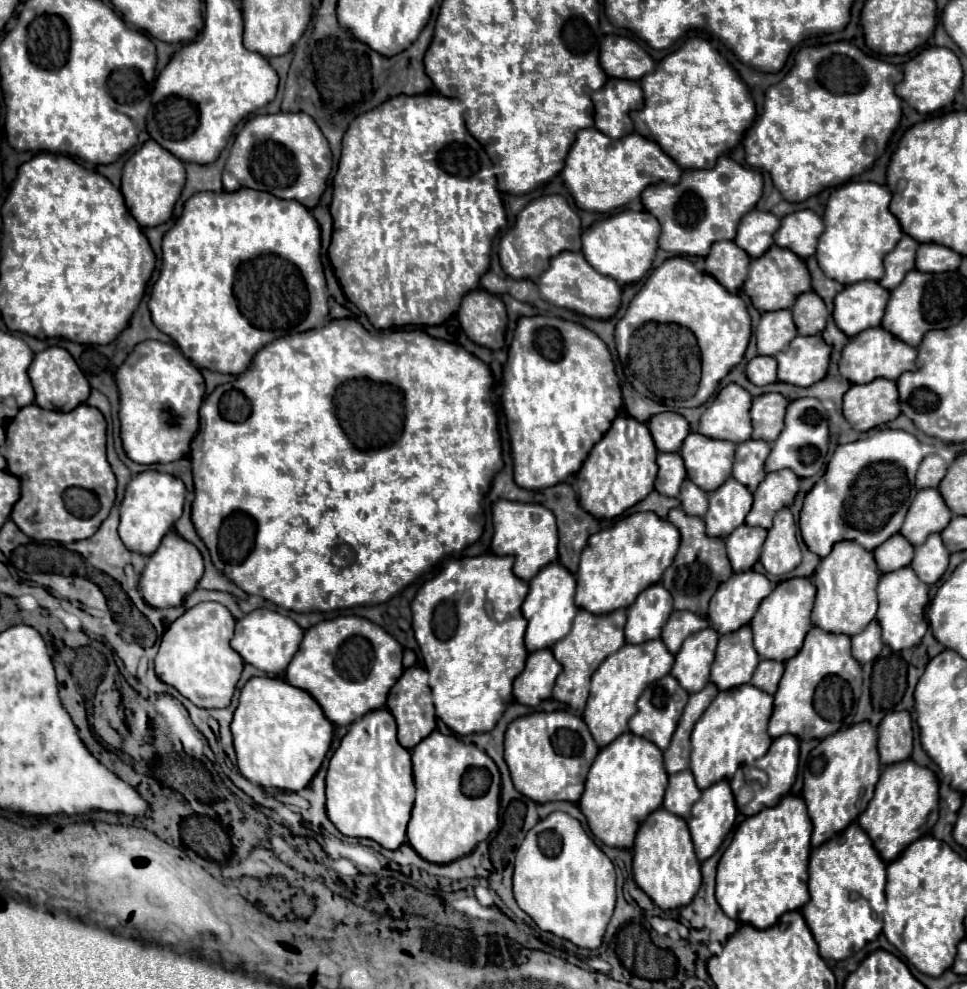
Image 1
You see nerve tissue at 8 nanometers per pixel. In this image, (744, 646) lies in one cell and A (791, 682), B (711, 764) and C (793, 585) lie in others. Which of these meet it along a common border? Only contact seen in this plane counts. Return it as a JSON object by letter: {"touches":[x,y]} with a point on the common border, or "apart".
{"A":"apart","B":{"touches":[734,687]},"C":{"touches":[752,642]}}

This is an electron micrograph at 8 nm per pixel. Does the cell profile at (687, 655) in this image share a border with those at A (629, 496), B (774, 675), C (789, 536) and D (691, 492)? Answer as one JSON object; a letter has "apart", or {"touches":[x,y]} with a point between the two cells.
{"A":"apart","B":"apart","C":"apart","D":"apart"}

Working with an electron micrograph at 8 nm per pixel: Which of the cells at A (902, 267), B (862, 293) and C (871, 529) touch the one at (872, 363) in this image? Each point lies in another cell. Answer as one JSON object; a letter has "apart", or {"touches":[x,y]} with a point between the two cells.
{"A":"apart","B":{"touches":[865,330]},"C":"apart"}

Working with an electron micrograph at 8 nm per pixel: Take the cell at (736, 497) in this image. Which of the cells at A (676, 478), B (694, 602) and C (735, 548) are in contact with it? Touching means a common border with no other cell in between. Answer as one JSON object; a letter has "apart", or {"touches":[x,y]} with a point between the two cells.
{"A":"apart","B":{"touches":[708,534]},"C":{"touches":[733,530]}}

